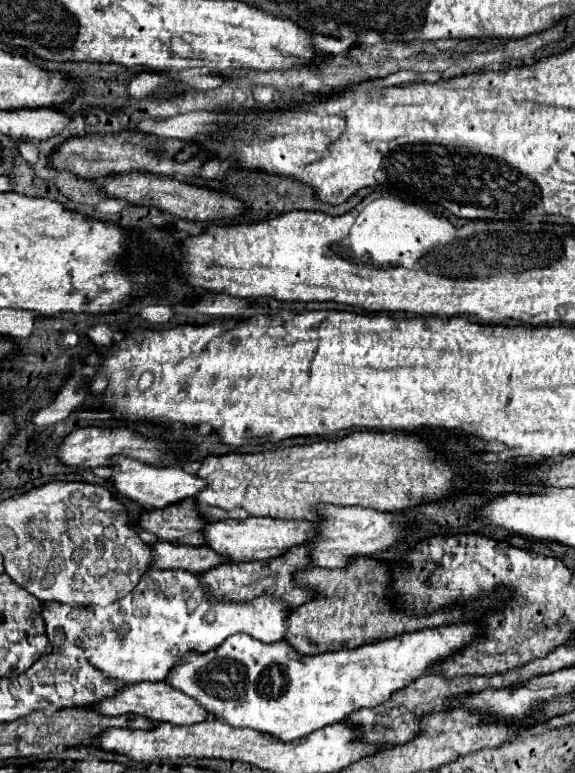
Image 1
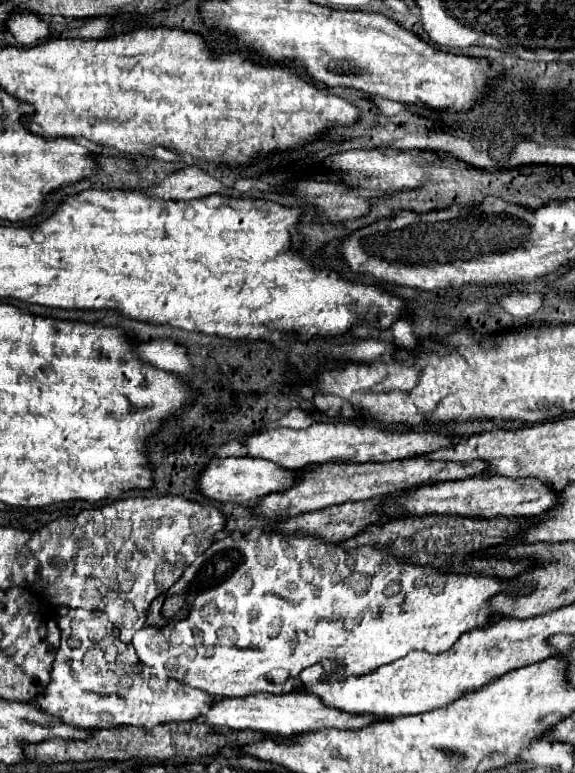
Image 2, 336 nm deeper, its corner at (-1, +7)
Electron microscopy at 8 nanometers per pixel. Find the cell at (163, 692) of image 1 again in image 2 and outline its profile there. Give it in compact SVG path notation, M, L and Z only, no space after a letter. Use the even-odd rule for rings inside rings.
M294 692L288 696L268 696L268 694L256 694L246 698L232 698L232 700L216 700L208 714L204 716L204 722L212 726L224 726L234 730L260 730L276 736L300 736L306 732L318 732L324 728L340 728L340 730L360 730L368 724L378 722L378 716L372 714L350 714L340 712L332 706L326 706L316 694L310 692Z

